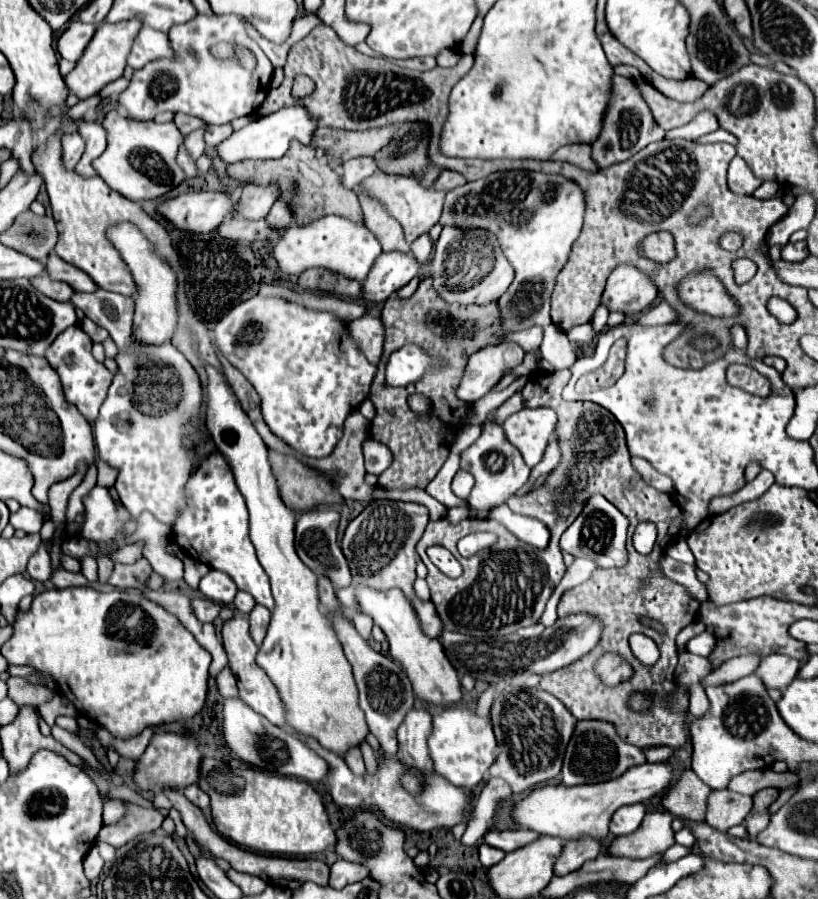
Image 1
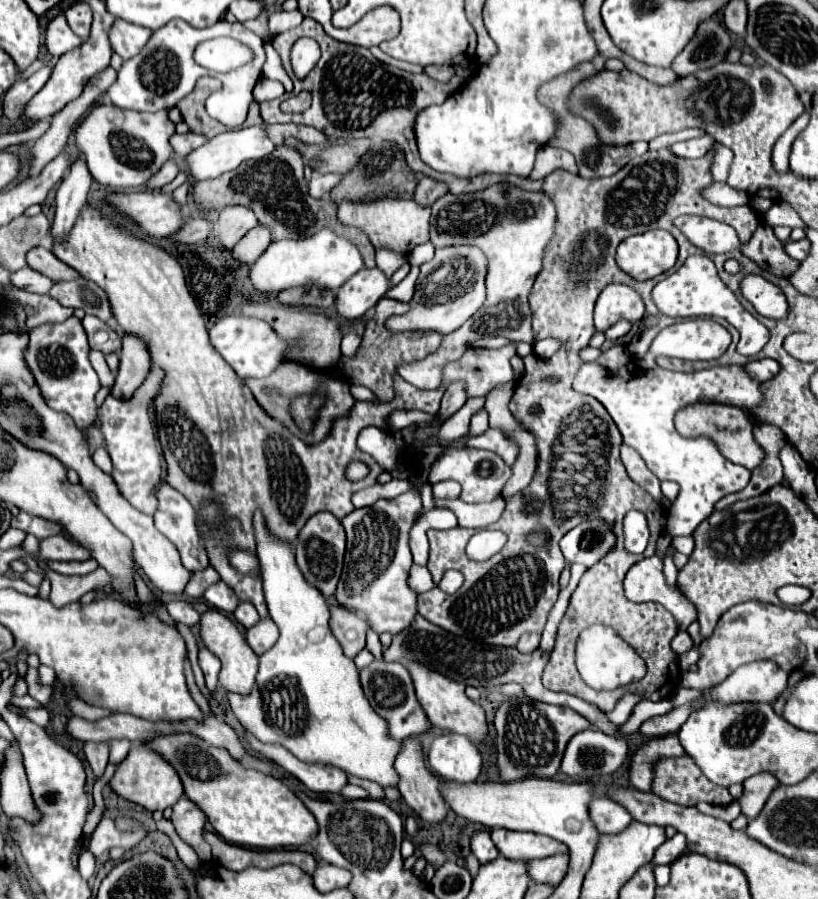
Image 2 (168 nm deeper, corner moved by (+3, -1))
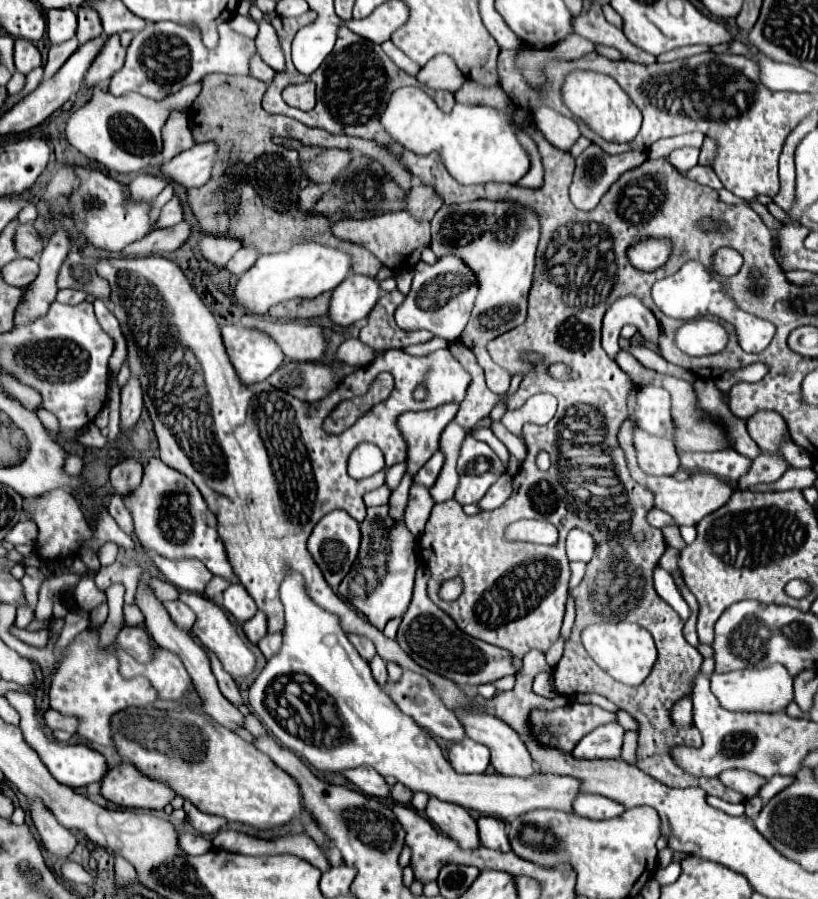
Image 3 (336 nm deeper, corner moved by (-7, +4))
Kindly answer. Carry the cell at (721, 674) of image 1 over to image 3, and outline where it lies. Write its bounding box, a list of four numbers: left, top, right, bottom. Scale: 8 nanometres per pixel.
[531,702,615,752]

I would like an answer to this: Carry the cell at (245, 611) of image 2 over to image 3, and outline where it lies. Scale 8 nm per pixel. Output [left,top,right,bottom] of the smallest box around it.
[243,612,267,644]

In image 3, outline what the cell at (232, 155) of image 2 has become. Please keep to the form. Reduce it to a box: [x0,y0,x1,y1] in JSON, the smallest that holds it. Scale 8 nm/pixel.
[161,142,217,190]

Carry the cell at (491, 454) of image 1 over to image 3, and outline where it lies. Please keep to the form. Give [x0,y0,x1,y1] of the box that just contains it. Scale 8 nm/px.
[455,436,505,504]

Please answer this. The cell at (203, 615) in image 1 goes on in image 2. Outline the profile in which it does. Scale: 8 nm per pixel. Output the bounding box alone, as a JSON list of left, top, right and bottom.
[167,601,201,627]

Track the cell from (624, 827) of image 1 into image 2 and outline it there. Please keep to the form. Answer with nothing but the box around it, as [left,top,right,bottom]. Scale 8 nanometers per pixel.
[591,797,633,835]

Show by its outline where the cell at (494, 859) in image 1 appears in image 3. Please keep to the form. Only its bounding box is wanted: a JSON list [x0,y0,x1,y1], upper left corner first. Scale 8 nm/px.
[477,816,509,852]

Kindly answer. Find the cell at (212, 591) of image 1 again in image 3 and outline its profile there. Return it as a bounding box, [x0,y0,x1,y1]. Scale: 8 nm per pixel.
[223,584,257,624]

